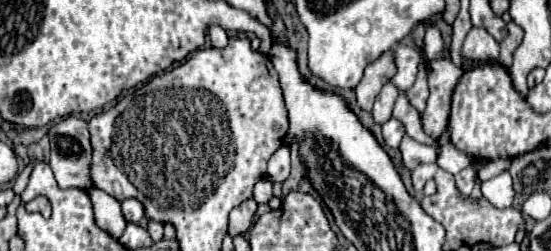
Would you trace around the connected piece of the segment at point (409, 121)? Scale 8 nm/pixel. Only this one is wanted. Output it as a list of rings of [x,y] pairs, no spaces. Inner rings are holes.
[[[400,93],[396,105],[394,105],[394,111],[392,111],[392,117],[398,119],[406,133],[410,137],[414,137],[416,141],[424,143],[424,145],[434,145],[436,147],[436,153],[440,153],[440,145],[438,141],[434,141],[432,137],[426,137],[426,133],[422,133],[422,125],[420,125],[420,117],[418,117],[418,111],[408,103],[408,99],[404,97],[404,93]]]

